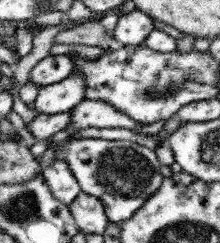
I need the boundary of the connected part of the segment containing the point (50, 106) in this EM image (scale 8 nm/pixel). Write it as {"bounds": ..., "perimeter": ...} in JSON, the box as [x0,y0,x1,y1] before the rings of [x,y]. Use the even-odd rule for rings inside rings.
{"bounds":[33,73,85,116],"perimeter":[[[71,73],[61,82],[40,88],[33,110],[49,116],[71,112],[85,100],[85,89],[85,77],[81,73]]]}

